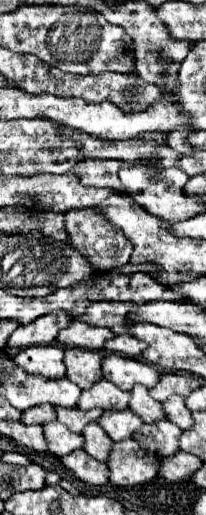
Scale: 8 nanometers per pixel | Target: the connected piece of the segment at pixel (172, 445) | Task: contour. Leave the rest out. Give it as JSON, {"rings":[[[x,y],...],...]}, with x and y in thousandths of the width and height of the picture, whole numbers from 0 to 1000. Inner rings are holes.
{"rings":[[[820,816],[694,823],[684,835],[655,839],[655,854],[723,878],[743,878],[772,889],[830,889],[869,878],[869,827],[850,827]]]}

